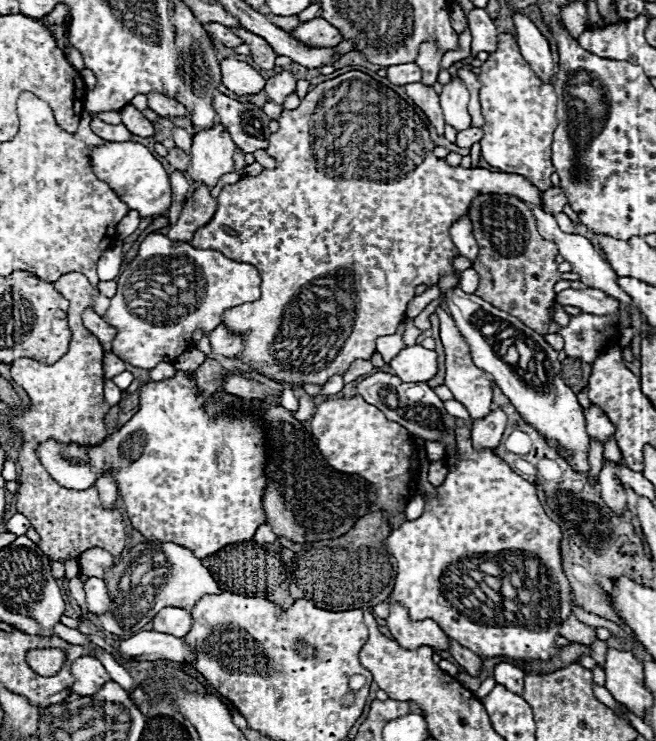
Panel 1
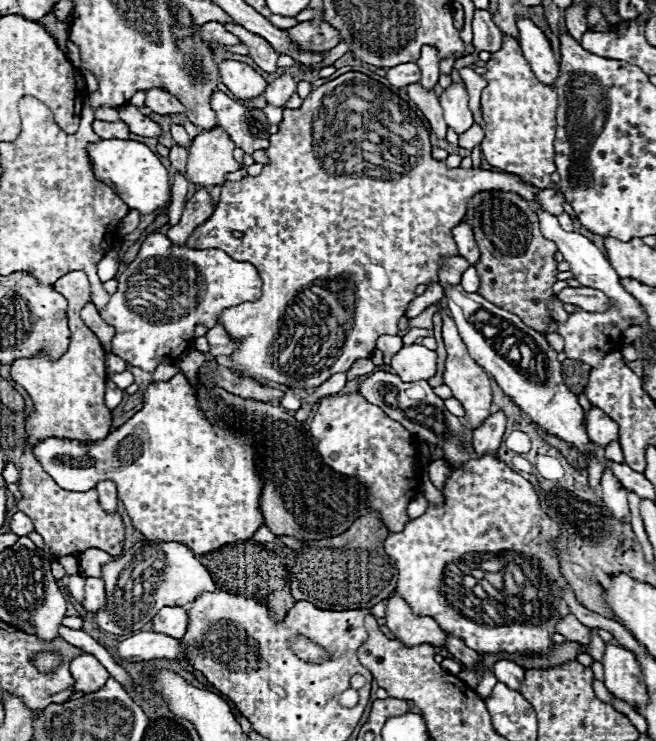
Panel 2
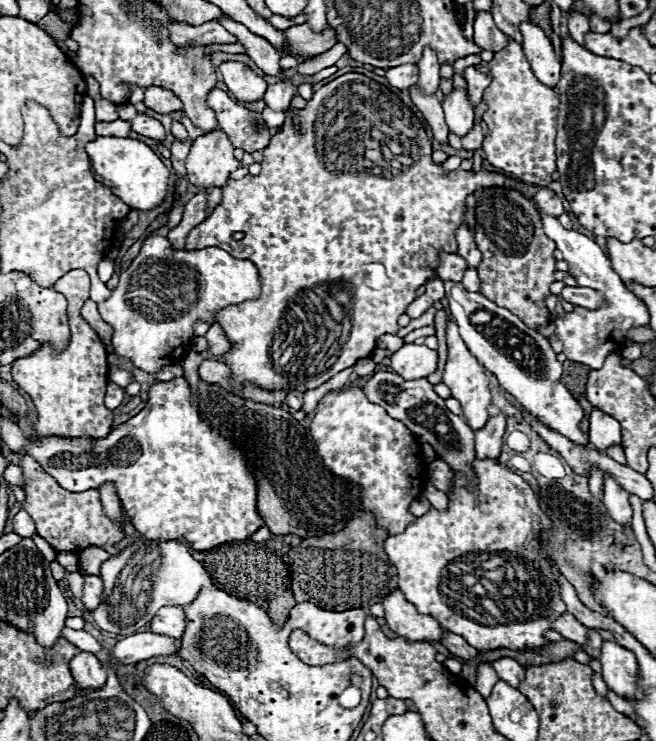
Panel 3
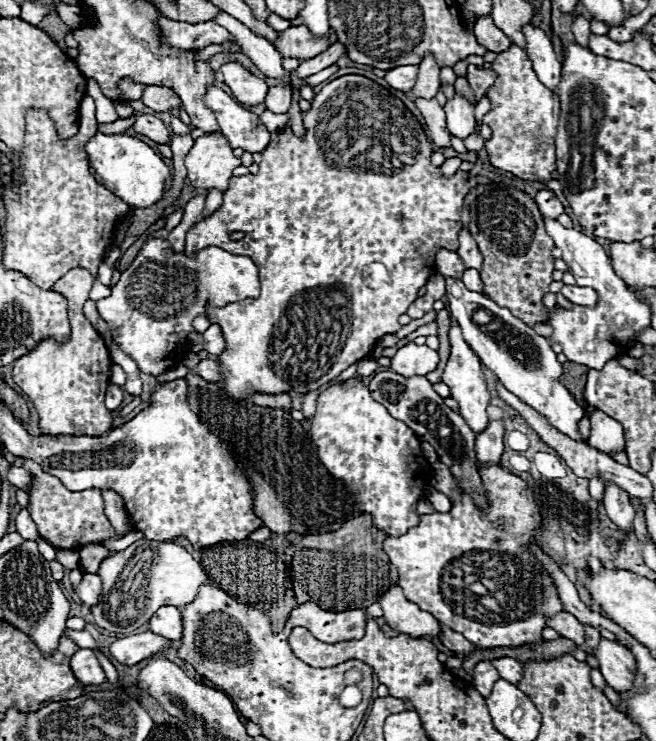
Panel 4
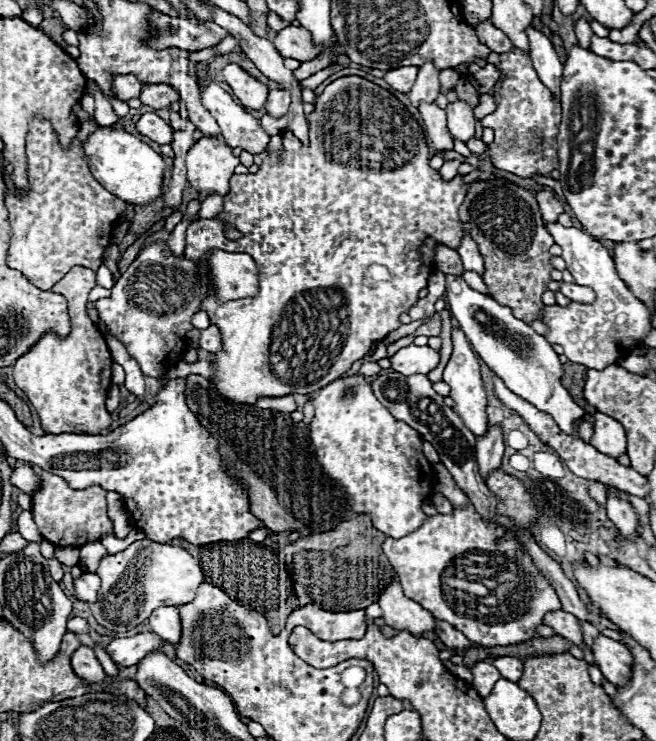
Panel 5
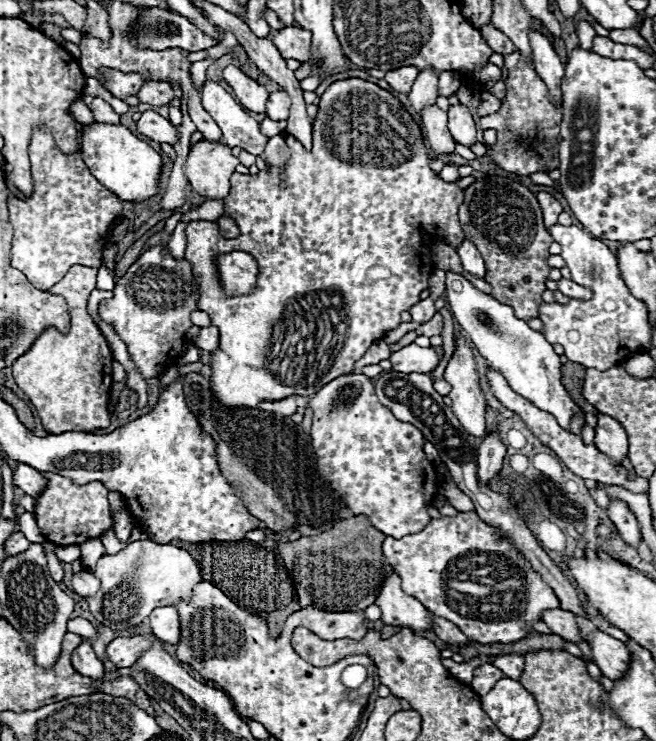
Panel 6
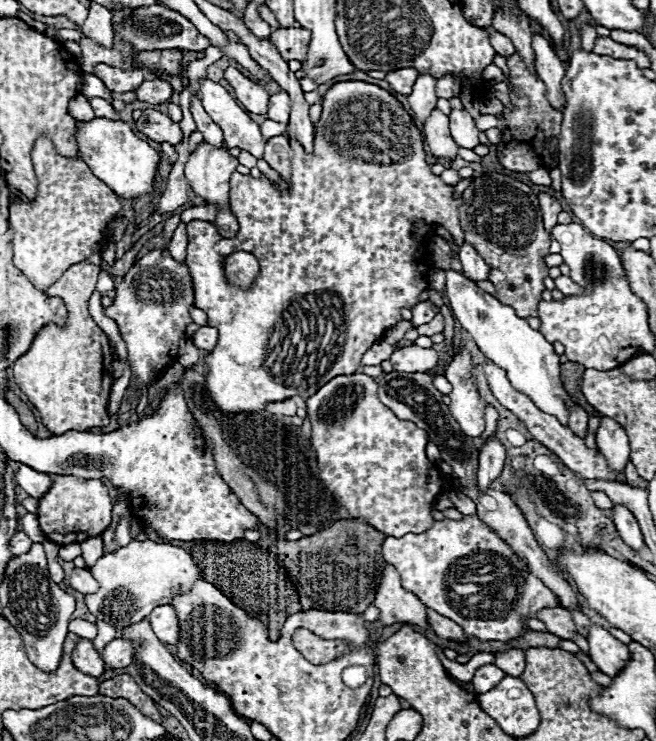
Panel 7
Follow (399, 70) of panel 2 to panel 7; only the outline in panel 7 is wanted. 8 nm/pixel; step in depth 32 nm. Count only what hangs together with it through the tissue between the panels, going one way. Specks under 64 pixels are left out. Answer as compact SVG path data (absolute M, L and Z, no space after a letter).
M414 68L394 70L394 72L388 72L388 76L386 76L392 90L396 90L398 94L404 94L404 96L408 96L412 92L412 86L414 86L416 78L418 78L418 72Z

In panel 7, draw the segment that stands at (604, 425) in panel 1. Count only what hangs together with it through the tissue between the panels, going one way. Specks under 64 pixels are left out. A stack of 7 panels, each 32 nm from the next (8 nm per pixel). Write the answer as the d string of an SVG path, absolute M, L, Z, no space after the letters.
M602 418L600 428L596 432L598 450L602 456L606 456L610 470L614 474L622 474L626 464L630 462L630 446L626 432L610 418Z

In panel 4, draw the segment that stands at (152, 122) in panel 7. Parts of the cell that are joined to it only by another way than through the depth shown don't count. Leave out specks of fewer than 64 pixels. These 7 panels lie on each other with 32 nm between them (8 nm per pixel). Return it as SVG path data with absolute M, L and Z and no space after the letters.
M138 114L136 116L136 122L134 122L134 130L138 134L148 136L156 144L170 142L170 130L166 128L166 124L160 118L156 118L152 114Z

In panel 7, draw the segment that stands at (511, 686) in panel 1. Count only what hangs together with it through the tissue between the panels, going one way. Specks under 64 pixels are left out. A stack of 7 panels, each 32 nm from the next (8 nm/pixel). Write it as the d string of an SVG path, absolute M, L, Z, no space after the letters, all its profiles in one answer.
M512 648L512 650L506 650L506 652L500 652L494 660L494 664L498 668L502 668L508 676L520 676L524 672L524 650L518 650L518 648Z

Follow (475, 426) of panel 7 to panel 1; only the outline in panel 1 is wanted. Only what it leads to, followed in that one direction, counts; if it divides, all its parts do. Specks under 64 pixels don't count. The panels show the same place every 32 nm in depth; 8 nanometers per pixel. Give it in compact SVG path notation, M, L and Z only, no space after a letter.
M442 308L436 310L438 318L440 318L440 338L444 344L444 352L446 352L446 376L444 376L444 384L452 390L454 398L464 404L464 408L470 414L470 420L482 420L482 416L490 414L490 404L492 404L492 380L486 372L482 372L470 358L470 350L468 344L464 342L464 338L460 336L452 316L448 316Z

